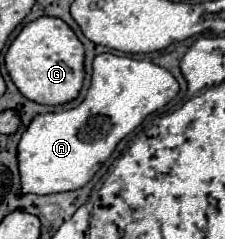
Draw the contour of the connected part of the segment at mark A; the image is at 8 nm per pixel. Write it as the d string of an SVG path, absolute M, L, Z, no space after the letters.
M98 54L92 66L92 84L80 106L64 112L38 114L22 134L18 144L18 170L24 194L44 196L82 188L126 134L178 94L174 76L152 62Z

